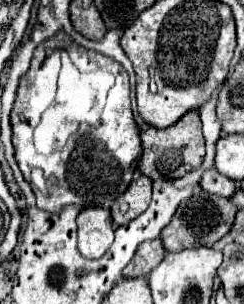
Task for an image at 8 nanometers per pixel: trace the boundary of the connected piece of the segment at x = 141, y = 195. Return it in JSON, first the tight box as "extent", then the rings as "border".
{"extent":[111,175,151,227],"border":[[[139,175],[131,181],[127,191],[111,207],[115,225],[121,227],[133,221],[135,217],[139,217],[149,207],[149,201],[151,201],[151,179],[147,179],[145,175]]]}

